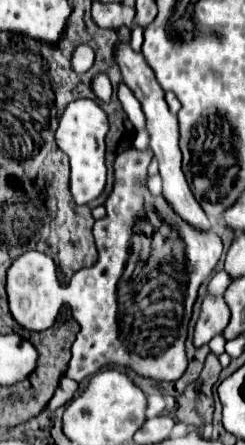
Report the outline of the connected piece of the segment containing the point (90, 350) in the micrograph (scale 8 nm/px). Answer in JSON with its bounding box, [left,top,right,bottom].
[65,148,222,382]

